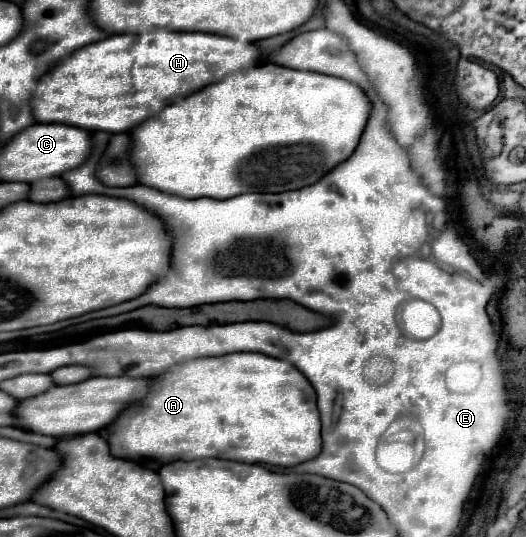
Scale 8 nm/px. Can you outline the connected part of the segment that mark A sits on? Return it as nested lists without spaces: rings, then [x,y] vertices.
[[[235,352],[219,358],[197,358],[181,362],[161,376],[153,378],[153,386],[145,400],[125,410],[109,426],[109,446],[115,458],[227,458],[247,464],[271,464],[291,468],[313,460],[321,452],[321,420],[317,396],[309,380],[287,360],[271,358],[257,352]]]

